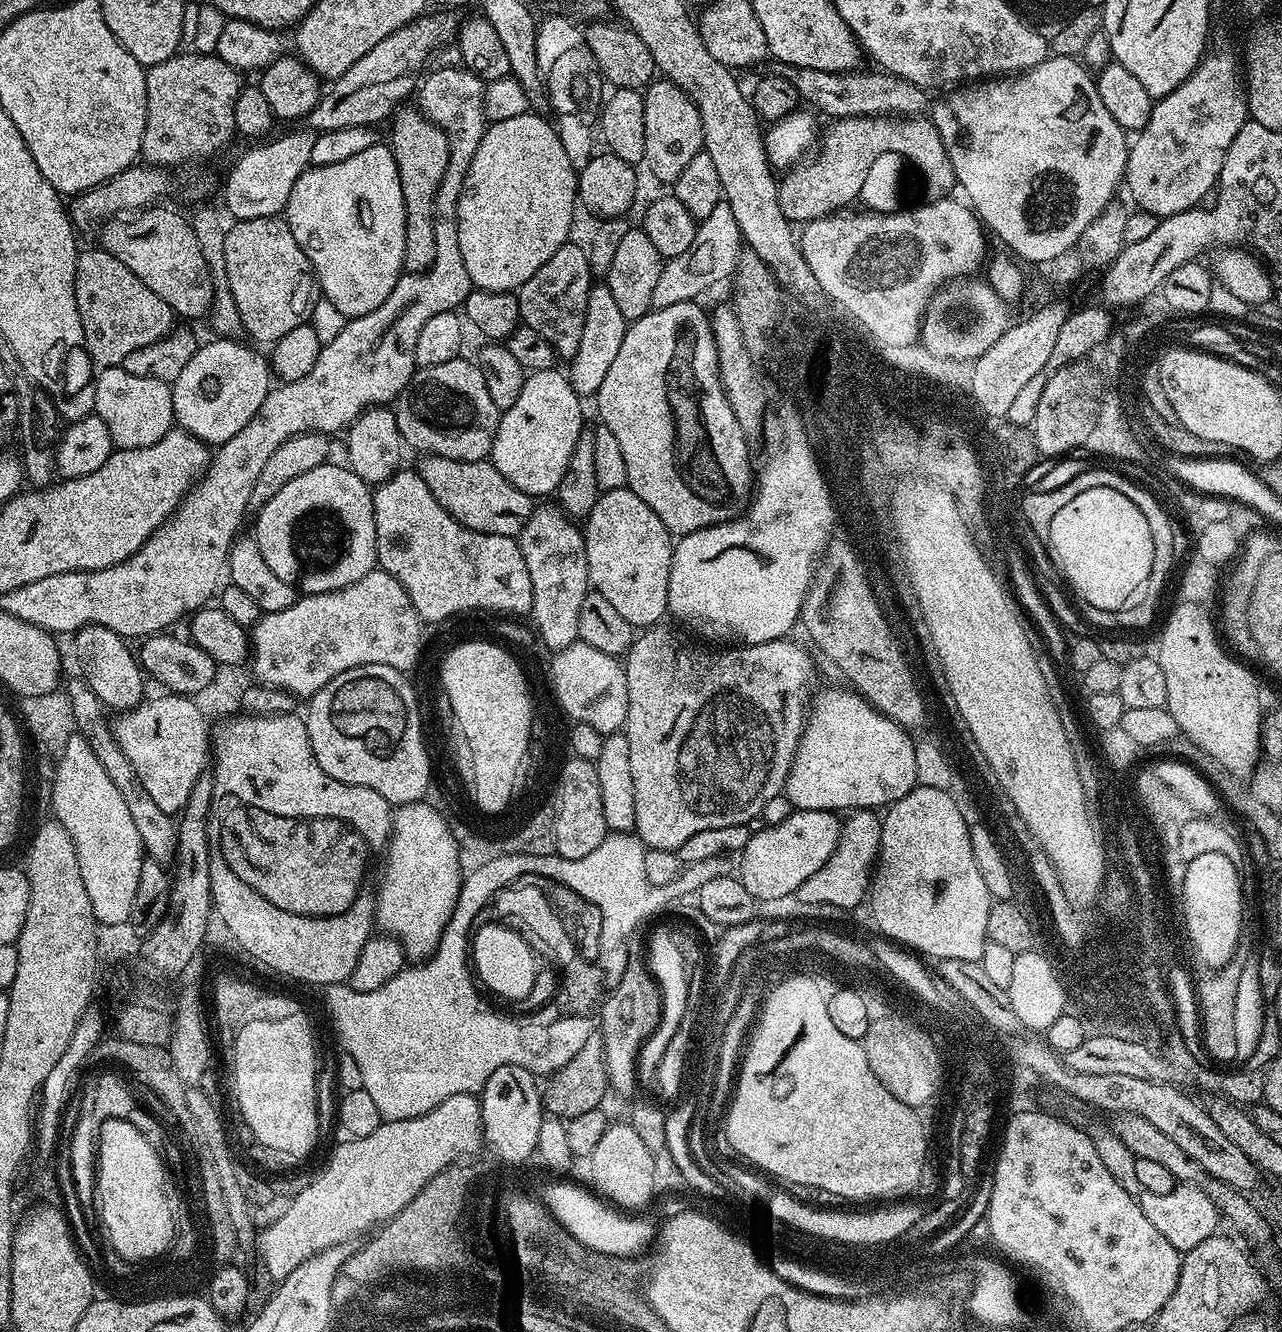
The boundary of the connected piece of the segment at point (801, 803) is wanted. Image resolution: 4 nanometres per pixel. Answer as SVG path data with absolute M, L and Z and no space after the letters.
M828 686L825 692L815 697L810 705L810 711L806 717L804 725L804 733L800 739L800 744L796 748L796 754L792 757L792 769L788 775L788 781L784 784L783 795L788 796L788 800L792 803L793 809L799 810L822 810L823 812L836 812L840 808L848 808L847 810L884 810L889 804L898 802L898 798L902 798L906 794L910 794L912 789L917 787L918 781L915 768L915 752L916 744L907 731L893 722L883 713L876 711L857 691L849 690L844 686Z

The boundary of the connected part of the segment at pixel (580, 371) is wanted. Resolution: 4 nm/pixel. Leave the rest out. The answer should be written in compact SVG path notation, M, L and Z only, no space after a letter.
M593 283L588 290L588 309L586 322L582 326L582 342L578 342L578 350L570 357L569 364L572 365L566 368L566 375L577 396L595 397L596 391L606 379L606 373L610 371L610 366L614 363L614 357L618 355L628 326L629 321L624 318L622 311L618 310L618 305L614 302L607 283Z

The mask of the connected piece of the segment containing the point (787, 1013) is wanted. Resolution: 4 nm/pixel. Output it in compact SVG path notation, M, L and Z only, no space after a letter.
M815 975L792 976L765 998L764 1009L759 1009L751 1029L752 1041L744 1052L744 1061L738 1064L726 1142L740 1148L749 1165L788 1184L817 1188L844 1200L876 1200L881 1196L881 1201L892 1202L907 1197L920 1173L921 1156L930 1151L930 1141L920 1136L920 1124L916 1124L912 1112L900 1108L872 1080L877 1069L864 1065L860 1048L848 1044L829 1023L821 989Z

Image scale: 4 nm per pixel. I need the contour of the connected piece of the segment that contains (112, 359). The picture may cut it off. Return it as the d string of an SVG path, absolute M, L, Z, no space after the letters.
M101 248L77 255L75 302L82 320L84 344L97 367L119 367L134 350L168 336L176 324L172 307L158 297L132 270Z

